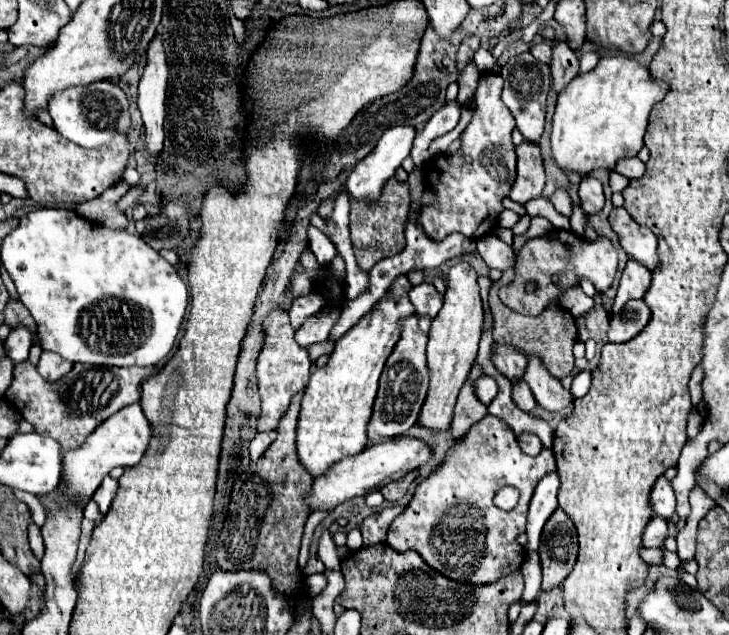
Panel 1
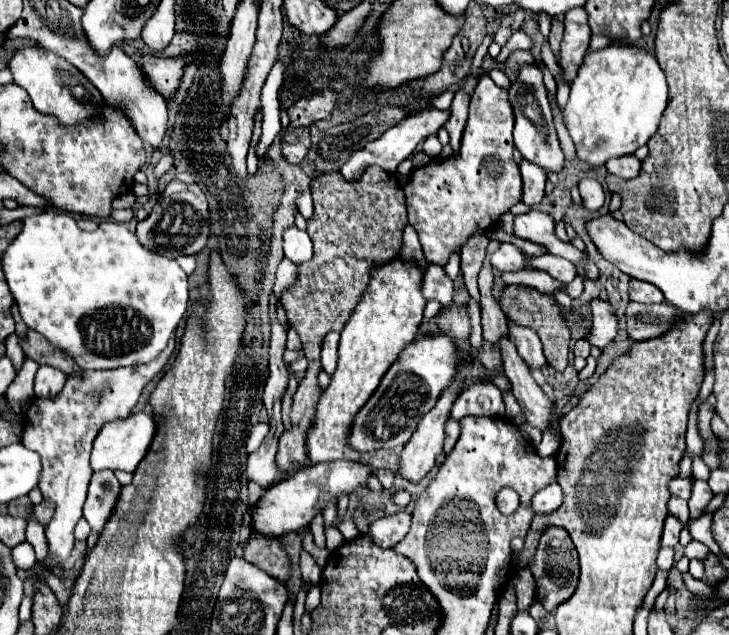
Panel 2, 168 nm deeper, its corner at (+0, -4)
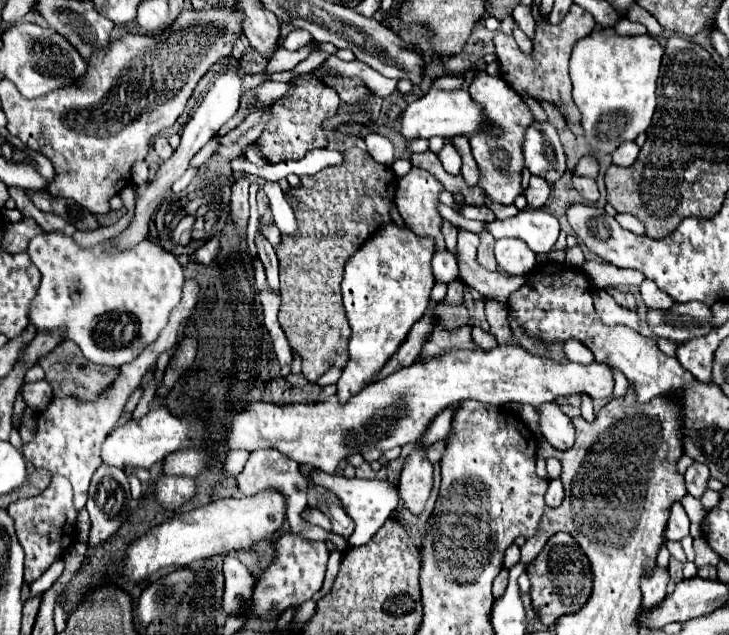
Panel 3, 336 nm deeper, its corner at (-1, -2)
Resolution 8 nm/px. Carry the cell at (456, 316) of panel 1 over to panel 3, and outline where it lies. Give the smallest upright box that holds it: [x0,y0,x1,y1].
[400,452,432,516]

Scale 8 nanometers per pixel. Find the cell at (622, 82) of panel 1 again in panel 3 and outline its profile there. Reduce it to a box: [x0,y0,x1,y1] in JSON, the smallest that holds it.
[570,28,664,152]

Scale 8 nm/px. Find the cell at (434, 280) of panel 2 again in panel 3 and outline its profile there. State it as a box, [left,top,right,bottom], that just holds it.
[432,250,458,282]

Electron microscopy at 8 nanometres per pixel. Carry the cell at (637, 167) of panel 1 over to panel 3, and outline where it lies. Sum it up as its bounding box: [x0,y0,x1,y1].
[612,142,640,168]

